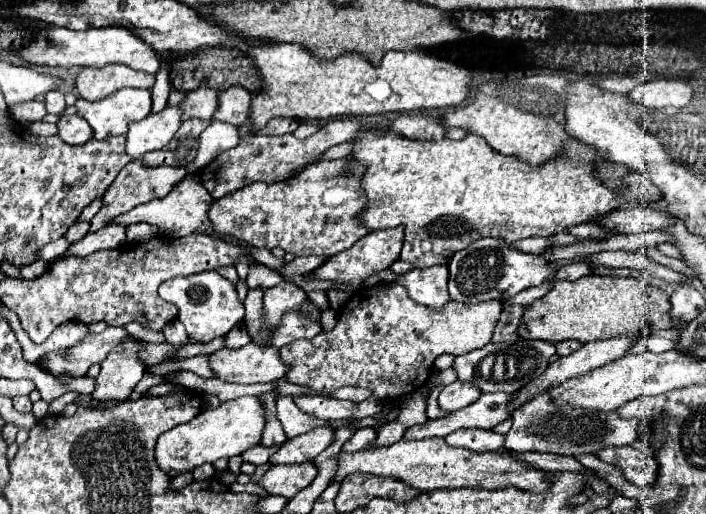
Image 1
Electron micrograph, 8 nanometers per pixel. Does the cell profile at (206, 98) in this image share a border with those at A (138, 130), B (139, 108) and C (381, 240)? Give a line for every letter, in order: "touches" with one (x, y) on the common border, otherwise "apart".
A: touches (181, 112)
B: apart
C: apart

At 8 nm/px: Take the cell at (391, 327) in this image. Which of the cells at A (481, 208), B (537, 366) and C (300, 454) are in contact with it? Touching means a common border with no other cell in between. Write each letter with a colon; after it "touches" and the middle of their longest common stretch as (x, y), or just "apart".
A: apart
B: touches (473, 350)
C: apart

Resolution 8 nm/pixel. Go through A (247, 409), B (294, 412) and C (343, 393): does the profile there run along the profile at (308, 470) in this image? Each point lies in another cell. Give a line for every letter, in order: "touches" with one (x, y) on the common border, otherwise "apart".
A: apart
B: apart
C: apart

